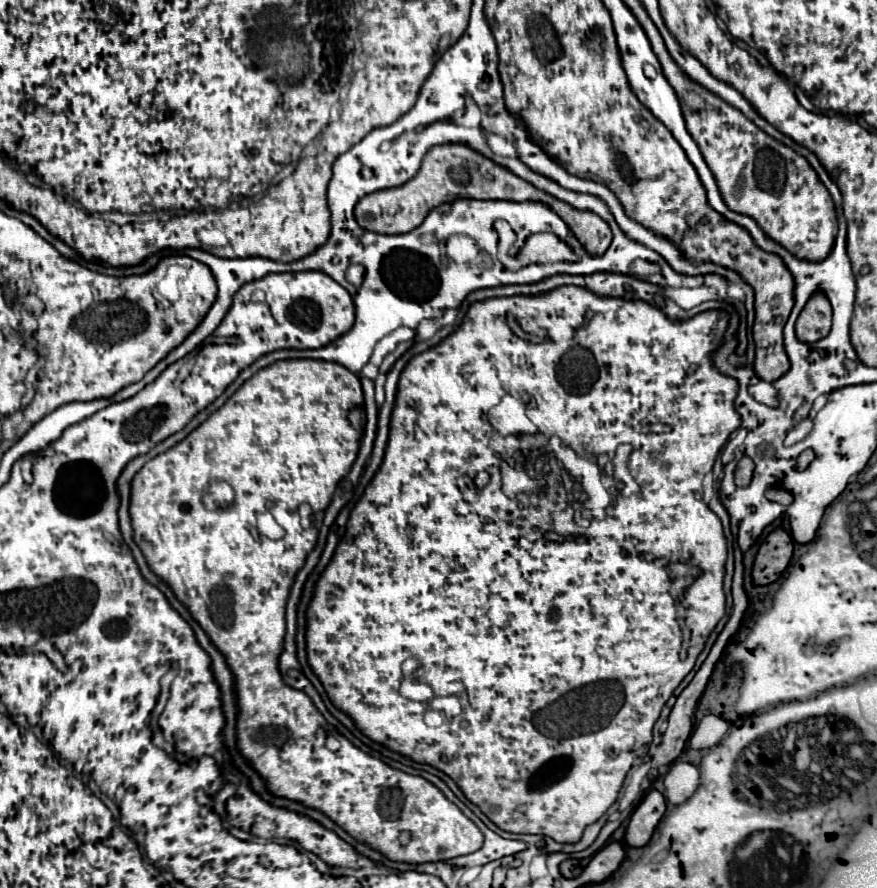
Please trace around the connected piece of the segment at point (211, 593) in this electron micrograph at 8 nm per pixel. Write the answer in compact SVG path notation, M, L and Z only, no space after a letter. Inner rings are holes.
M283 360L261 368L261 372L253 374L213 416L209 416L209 420L205 420L205 424L201 424L201 428L193 430L171 450L149 460L137 472L137 480L133 480L133 508L129 508L129 512L133 512L135 542L141 552L145 552L149 568L173 588L175 596L189 608L229 662L235 674L237 704L241 704L237 716L239 750L265 778L269 792L321 810L355 840L369 844L389 860L411 864L449 860L479 850L483 846L481 830L429 780L387 766L383 760L353 746L347 738L341 740L339 750L327 750L325 718L315 708L313 700L303 690L297 692L287 686L279 672L289 590L319 536L317 528L301 528L297 508L307 502L315 512L325 512L339 480L349 474L361 440L361 434L349 424L349 410L357 406L363 406L359 376L337 362ZM289 456L295 456L297 462L291 468ZM213 478L223 478L233 486L235 504L205 514L201 490ZM253 494L261 494L275 504L271 512L277 524L285 528L281 540L269 540L257 532Z

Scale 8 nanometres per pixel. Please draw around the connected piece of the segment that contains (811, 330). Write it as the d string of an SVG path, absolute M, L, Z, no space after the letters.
M815 292L807 300L795 322L795 336L801 342L813 344L825 338L829 330L831 330L831 304L823 292Z

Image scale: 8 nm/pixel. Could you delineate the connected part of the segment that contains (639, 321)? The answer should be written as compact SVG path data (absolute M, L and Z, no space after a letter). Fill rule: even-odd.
M565 286L565 288L555 288L553 292L547 292L545 296L509 296L509 298L489 298L485 302L475 302L471 304L469 312L465 314L465 320L463 324L449 336L445 338L441 344L433 346L431 350L427 352L421 352L415 356L413 362L407 364L405 372L401 374L401 380L399 380L399 388L397 388L397 400L395 400L395 410L393 410L393 416L391 416L391 432L389 432L389 442L387 442L387 448L385 448L385 458L383 458L383 464L379 468L379 472L375 474L375 478L371 480L371 484L365 488L365 494L361 496L361 500L357 502L357 506L353 508L351 516L349 516L349 522L347 522L347 532L343 536L343 540L339 542L339 548L335 548L335 554L333 554L333 564L329 562L329 566L325 568L325 572L321 574L321 578L317 580L315 584L315 592L311 596L311 602L307 606L307 658L309 658L309 664L313 668L313 672L319 676L319 680L323 682L331 702L343 710L347 716L351 716L357 724L357 728L369 736L371 740L379 742L379 744L385 744L387 748L403 754L403 756L409 756L413 758L415 762L423 762L423 764L431 764L439 770L443 770L447 776L451 776L457 786L463 790L463 794L481 808L481 812L491 820L495 822L499 828L507 830L507 832L515 832L515 834L545 834L545 836L551 836L553 840L557 842L569 842L569 844L575 844L579 842L585 826L593 824L595 820L599 820L607 808L617 800L617 794L623 786L623 780L625 780L625 774L629 772L629 768L641 760L647 750L641 750L645 746L649 746L651 742L651 730L653 730L653 724L655 720L659 718L659 712L663 708L663 704L667 702L667 698L673 694L673 690L679 686L679 682L691 672L691 668L695 666L695 660L697 656L701 654L706 640L709 634L717 626L717 622L725 616L725 593L723 590L723 579L724 579L724 567L727 560L727 541L724 536L723 528L721 528L721 520L717 518L717 514L713 514L709 510L709 506L701 500L701 494L703 494L703 488L701 488L701 482L703 482L703 476L707 472L711 472L713 464L715 464L715 458L719 454L719 450L723 448L725 440L729 438L729 434L733 430L737 430L741 426L741 418L739 414L735 412L735 406L733 406L733 400L737 396L737 390L739 390L738 382L736 379L719 374L711 360L709 360L709 354L711 350L717 348L717 340L721 338L715 338L715 334L705 334L705 332L715 332L715 322L719 320L719 312L713 310L713 312L701 312L701 316L695 316L695 318L689 318L689 320L683 320L681 324L669 320L659 308L653 308L641 300L635 300L635 302L629 302L629 300L623 300L623 298L601 298L601 296L595 296L593 292L585 290L585 288L573 288L573 286ZM511 324L517 324L521 328L521 336L511 328ZM651 380L659 380L661 384L655 384L655 388L651 386ZM501 390L505 390L505 394L513 394L513 396L519 396L525 404L529 404L531 400L537 398L539 394L539 418L531 419L533 423L539 428L539 432L549 438L549 436L554 435L559 436L563 443L570 446L575 451L588 451L588 453L595 454L607 454L607 456L613 456L615 454L615 448L621 444L621 442L627 442L627 444L633 444L633 452L629 454L629 460L627 460L627 468L631 472L631 476L635 478L635 482L639 484L639 492L635 492L633 496L629 498L621 498L619 496L619 502L615 504L615 508L609 508L607 510L607 516L603 522L591 522L587 528L581 528L575 524L575 512L581 510L581 502L583 502L583 496L579 496L579 504L577 504L577 492L573 492L573 496L569 492L565 492L565 488L557 482L553 482L549 478L549 490L547 490L547 496L539 498L537 494L533 496L527 496L527 494L521 494L519 502L513 502L509 500L503 492L501 492L501 472L499 472L499 466L503 460L507 460L511 466L515 466L515 462L525 462L523 456L529 456L529 462L535 462L535 458L539 454L531 454L533 448L537 448L537 436L499 436L499 432L491 426L489 422L489 410L493 406L499 404L499 400L503 396L497 396L501 394ZM651 424L667 424L665 430L659 430L659 428L649 428ZM611 432L611 440L617 440L617 444L599 444L601 440L605 440L605 434ZM479 470L485 470L491 474L491 480L489 484L479 492L475 492L475 486L473 486L473 478ZM547 532L555 532L559 536L563 536L565 540L563 542L551 542L551 540L545 540L545 534ZM407 658L417 658L421 662L421 676L425 676L425 682L431 686L433 690L434 697L430 700L407 700L399 694L399 676L401 674L401 664L407 660Z

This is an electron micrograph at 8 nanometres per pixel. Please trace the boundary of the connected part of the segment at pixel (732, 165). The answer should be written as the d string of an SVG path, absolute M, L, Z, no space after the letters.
M695 84L693 92L705 100L705 108L691 112L683 106L685 124L715 176L725 204L733 212L753 218L771 240L781 244L795 258L807 262L825 260L835 242L837 218L833 200L821 180L817 180L813 168L809 168L809 162L789 146L761 132L719 96L707 90L703 92L703 88L699 90Z

